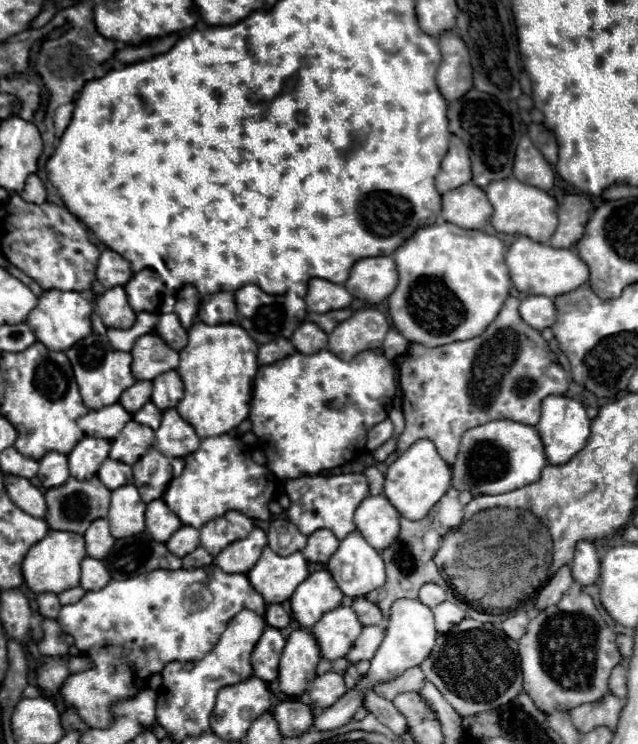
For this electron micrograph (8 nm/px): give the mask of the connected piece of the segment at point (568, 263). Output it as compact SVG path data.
M517 237L517 241L509 247L507 267L515 289L523 295L545 295L555 299L557 295L575 291L589 281L587 265L579 259L575 249L555 249L551 245L535 243L527 237Z

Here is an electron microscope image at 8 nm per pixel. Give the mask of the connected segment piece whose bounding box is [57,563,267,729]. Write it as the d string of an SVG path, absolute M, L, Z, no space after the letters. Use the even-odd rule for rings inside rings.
M213 563L199 569L155 569L123 581L113 579L101 591L87 591L81 601L65 605L57 619L61 631L75 639L75 647L81 651L81 655L87 655L93 661L93 667L85 669L83 673L69 675L67 681L61 685L65 705L75 709L83 723L89 727L111 727L115 723L113 705L133 699L147 685L149 677L161 673L167 663L191 663L203 659L209 651L213 651L227 623L243 609L251 609L259 617L265 617L267 605L257 591L251 591L247 575L223 573Z

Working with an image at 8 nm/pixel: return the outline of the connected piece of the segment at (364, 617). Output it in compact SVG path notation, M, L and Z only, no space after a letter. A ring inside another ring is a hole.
M359 597L353 601L353 611L359 617L361 625L383 625L383 615L375 603L369 603L365 597Z

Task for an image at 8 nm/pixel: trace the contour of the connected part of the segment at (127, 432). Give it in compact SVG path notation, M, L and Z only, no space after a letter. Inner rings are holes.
M129 421L119 433L119 437L111 441L109 457L123 461L127 465L133 465L147 453L147 449L153 445L153 439L155 435L151 427Z

